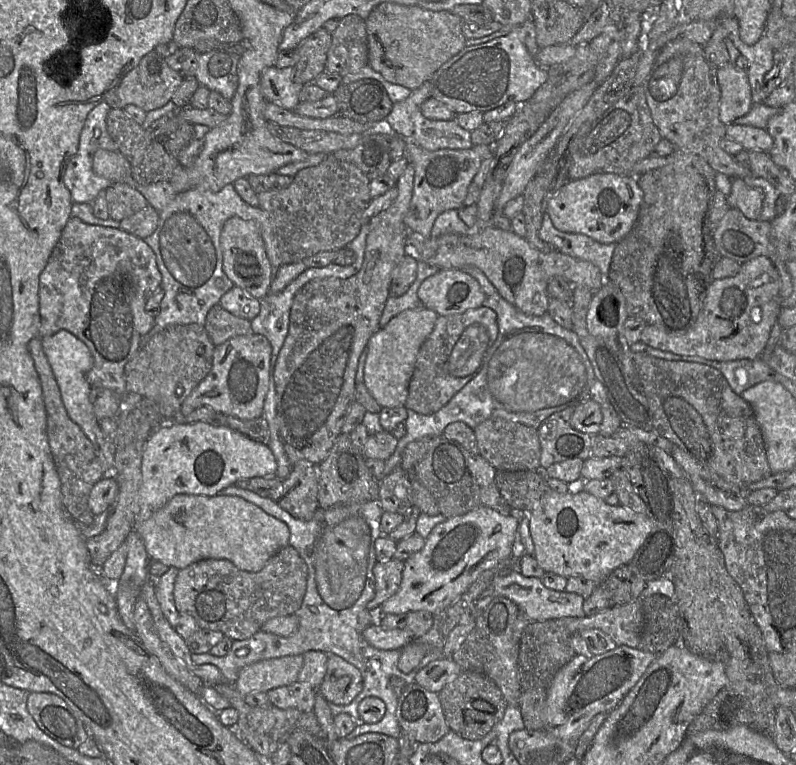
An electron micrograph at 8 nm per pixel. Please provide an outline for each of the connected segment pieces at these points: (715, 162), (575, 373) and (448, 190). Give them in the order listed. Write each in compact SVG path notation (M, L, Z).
M684 36L670 41L659 52L642 86L652 120L661 137L671 141L677 150L701 156L715 172L731 178L751 175L748 166L737 162L734 155L720 147L720 140L726 136L726 125L719 117L717 68L706 60L703 46Z
M477 267L461 270L478 281L485 294L483 306L496 312L498 336L488 349L481 370L443 408L431 415L408 409L406 434L385 461L383 477L401 465L408 444L441 435L453 422L464 422L474 429L490 417L501 417L537 430L553 413L589 399L594 370L577 334L559 325L548 313L527 314L509 303Z
M406 142L405 158L415 168L413 196L404 224L410 233L429 238L436 218L447 210L457 210L463 203L468 189L482 161L493 156L493 146L473 145L470 149L441 149L427 151L412 142Z

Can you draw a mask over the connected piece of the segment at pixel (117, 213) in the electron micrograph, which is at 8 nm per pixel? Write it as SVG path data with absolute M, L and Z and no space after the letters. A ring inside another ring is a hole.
M116 183L105 191L110 218L120 222L148 205L133 183Z

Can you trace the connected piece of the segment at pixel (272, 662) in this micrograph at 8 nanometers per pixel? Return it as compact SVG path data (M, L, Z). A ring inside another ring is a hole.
M302 654L258 661L240 670L238 678L234 683L234 688L244 697L249 693L266 693L278 687L291 685L298 681L303 663L304 656Z

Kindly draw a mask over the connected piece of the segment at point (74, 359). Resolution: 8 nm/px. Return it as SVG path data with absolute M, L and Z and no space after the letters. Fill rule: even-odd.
M60 330L53 335L41 338L43 351L52 369L61 399L69 417L80 426L93 444L94 450L106 468L106 474L113 470L114 447L104 439L100 422L96 418L90 400L91 386L86 380L86 374L93 365L93 357L86 344L67 330Z

